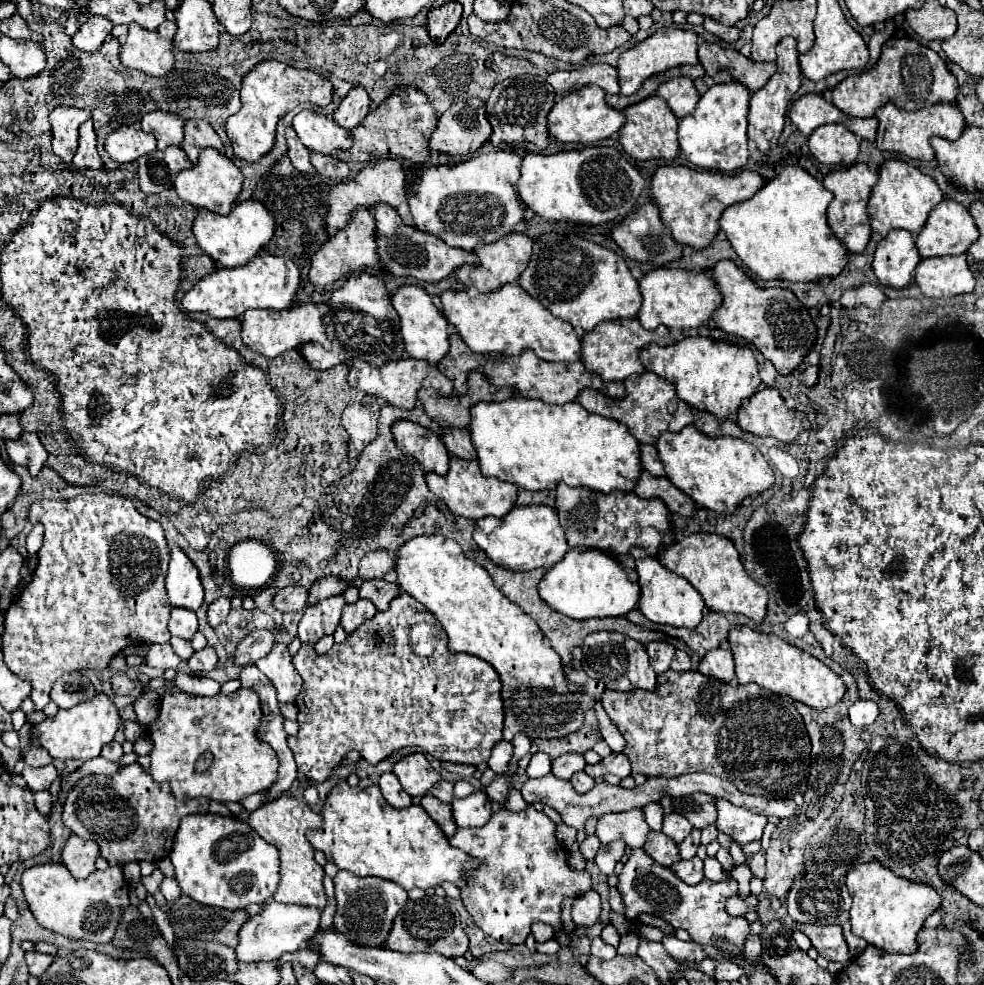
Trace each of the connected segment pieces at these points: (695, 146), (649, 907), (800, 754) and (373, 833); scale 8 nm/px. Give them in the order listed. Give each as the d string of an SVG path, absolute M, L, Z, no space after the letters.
M720 83L710 87L698 101L696 109L680 119L678 141L682 153L700 169L706 171L738 171L748 161L748 137L746 137L746 115L748 115L750 91L744 83Z
M634 849L628 855L628 861L618 875L618 891L624 897L626 905L626 919L634 919L640 913L652 913L662 917L666 923L670 923L674 929L686 929L690 937L700 943L708 945L714 935L726 937L730 943L740 945L746 935L750 933L750 923L744 917L732 917L726 913L726 899L734 897L738 893L738 883L730 877L724 881L700 881L698 885L682 883L682 879L676 879L670 867L662 867L650 861L646 851Z
M666 671L658 675L658 687L654 691L624 693L606 689L602 705L626 739L624 755L630 759L632 773L654 777L704 771L734 783L742 793L764 795L770 799L792 799L806 791L810 739L804 721L788 697L774 695L756 683L732 685L706 677L700 671Z
M342 781L330 791L322 817L322 827L308 831L308 841L320 849L328 861L336 863L338 869L360 877L382 877L398 883L406 891L414 887L430 889L446 881L456 887L466 885L466 863L470 863L472 857L454 849L438 823L434 823L420 805L396 809L382 797L376 785L356 789Z

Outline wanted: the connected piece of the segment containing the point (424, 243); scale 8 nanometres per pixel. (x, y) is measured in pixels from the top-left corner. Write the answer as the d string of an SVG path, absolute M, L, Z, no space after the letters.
M376 203L372 207L372 213L376 215L374 217L376 219L376 249L378 249L380 263L394 277L408 277L410 275L420 281L434 283L434 281L448 277L460 265L478 263L474 253L446 247L436 235L430 235L430 233L424 233L416 227L404 225L400 215L392 207L386 207L384 203Z

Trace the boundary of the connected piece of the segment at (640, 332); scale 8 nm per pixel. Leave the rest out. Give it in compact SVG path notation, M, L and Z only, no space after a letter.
M618 319L618 321L608 321L600 323L594 331L582 335L582 363L586 371L598 373L606 381L624 381L626 377L634 373L644 373L644 367L638 359L638 351L646 343L656 343L656 345L672 345L674 337L666 327L658 327L654 331L646 331L638 319Z

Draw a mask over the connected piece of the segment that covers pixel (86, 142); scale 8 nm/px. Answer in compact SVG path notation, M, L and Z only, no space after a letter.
M92 121L82 123L78 133L80 133L80 145L78 145L78 151L74 155L74 165L88 167L88 169L100 169L102 159L100 159L98 149L96 149L96 133L92 129Z

